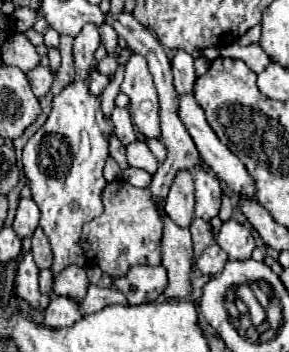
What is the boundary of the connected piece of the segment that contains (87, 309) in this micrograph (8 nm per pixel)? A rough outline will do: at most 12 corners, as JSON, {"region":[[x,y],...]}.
{"region":[[91,284],[81,302],[83,314],[111,304],[127,304],[117,288]]}

